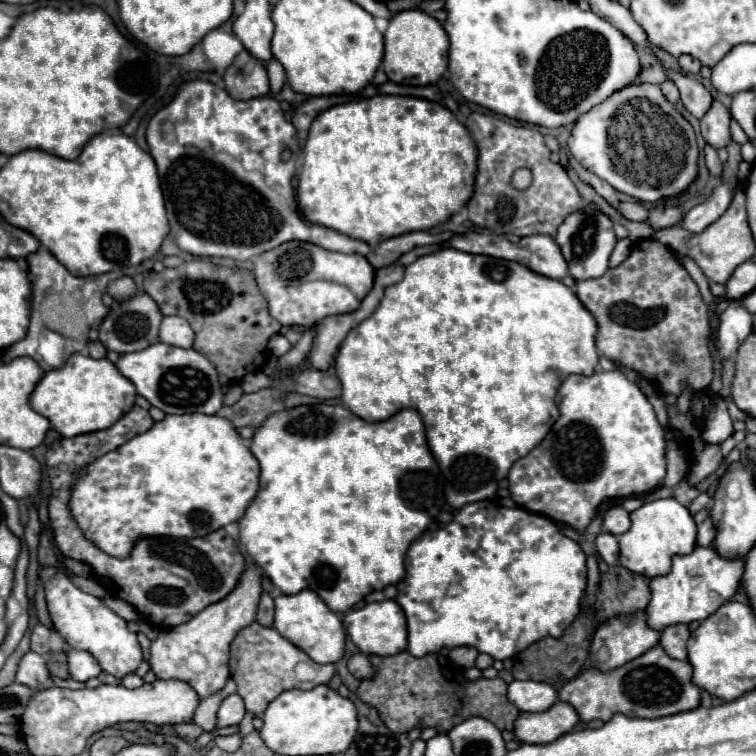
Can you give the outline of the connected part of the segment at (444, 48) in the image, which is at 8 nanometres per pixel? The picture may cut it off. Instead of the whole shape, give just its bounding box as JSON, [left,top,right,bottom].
[382,9,448,85]

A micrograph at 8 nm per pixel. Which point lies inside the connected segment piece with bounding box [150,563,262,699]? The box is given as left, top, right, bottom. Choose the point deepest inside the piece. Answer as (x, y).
(196, 652)

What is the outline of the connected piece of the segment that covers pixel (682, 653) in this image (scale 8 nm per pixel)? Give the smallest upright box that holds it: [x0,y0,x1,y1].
[660,623,690,659]

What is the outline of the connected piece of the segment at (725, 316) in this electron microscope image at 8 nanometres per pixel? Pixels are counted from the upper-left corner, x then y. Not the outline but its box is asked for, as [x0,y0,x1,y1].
[716,303,754,359]

